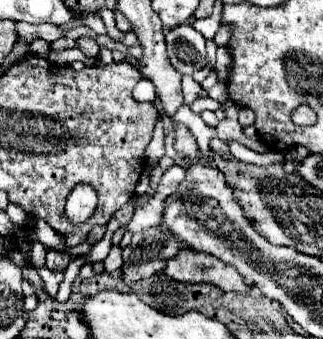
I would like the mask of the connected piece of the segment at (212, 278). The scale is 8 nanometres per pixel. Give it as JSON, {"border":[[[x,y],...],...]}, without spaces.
{"border":[[[182,249],[182,253],[174,257],[174,261],[168,261],[164,273],[182,283],[210,283],[220,287],[222,291],[236,293],[248,291],[244,277],[234,267],[226,265],[214,255],[194,249]]]}

